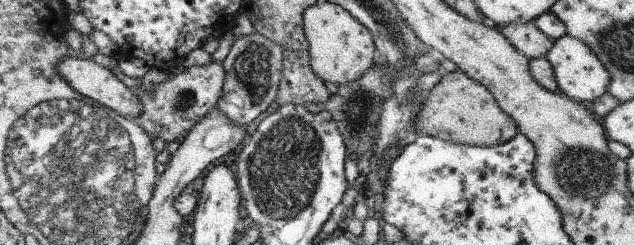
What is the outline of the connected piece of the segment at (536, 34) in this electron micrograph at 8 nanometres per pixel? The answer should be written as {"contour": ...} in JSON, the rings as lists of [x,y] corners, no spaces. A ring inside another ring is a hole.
{"contour":[[[534,22],[509,23],[501,32],[528,59],[545,58],[554,47],[555,41],[540,31]]]}

